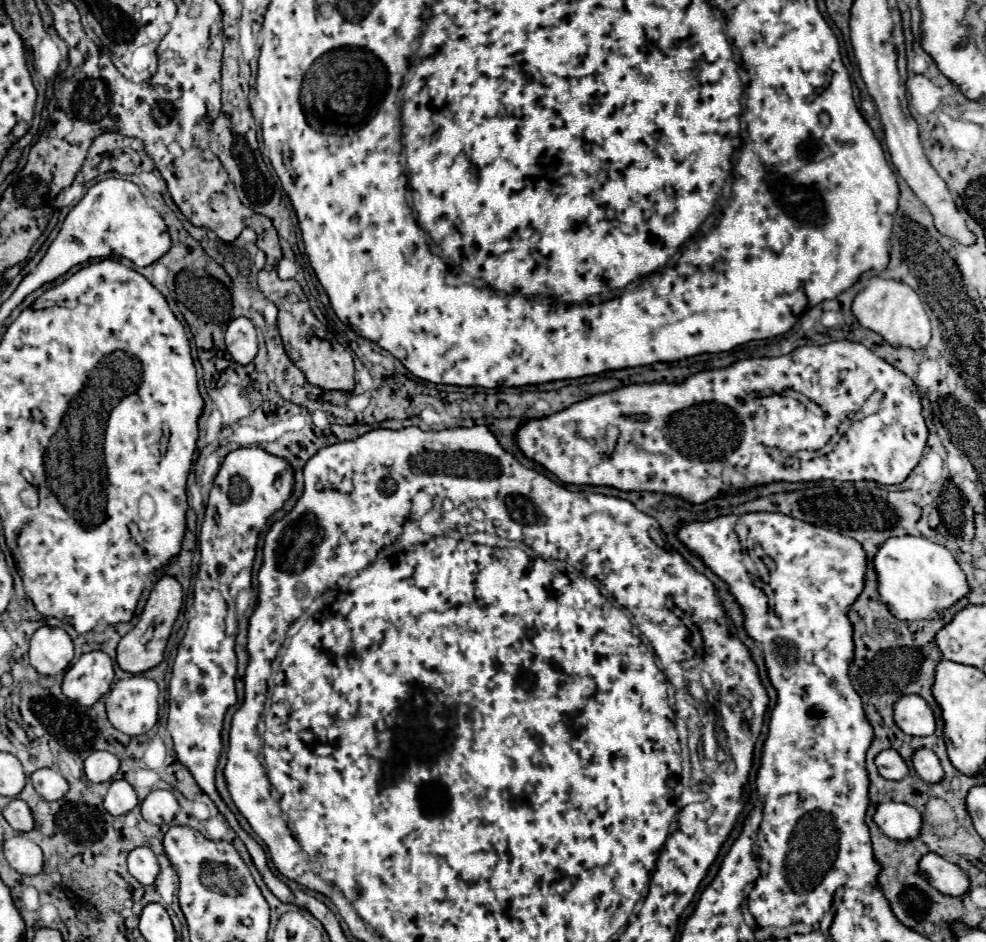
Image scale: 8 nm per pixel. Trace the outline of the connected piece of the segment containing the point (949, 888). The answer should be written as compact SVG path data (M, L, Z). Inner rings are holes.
M936 853L922 855L918 861L918 871L924 873L932 887L946 895L964 895L970 887L966 873Z

